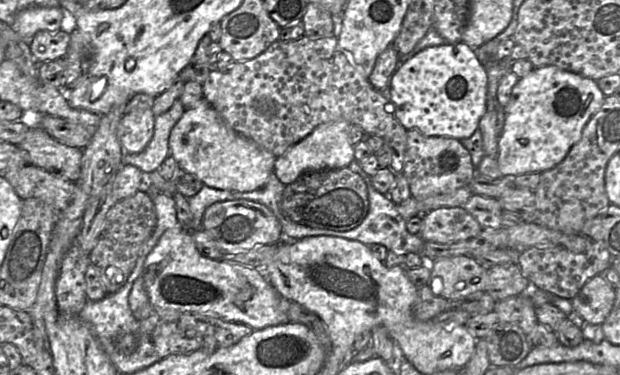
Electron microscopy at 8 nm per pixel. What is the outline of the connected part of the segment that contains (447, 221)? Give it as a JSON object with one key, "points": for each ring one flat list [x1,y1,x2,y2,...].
{"points":[[441,207,424,214,419,236,424,242,451,244,476,237,482,227,462,207]]}

